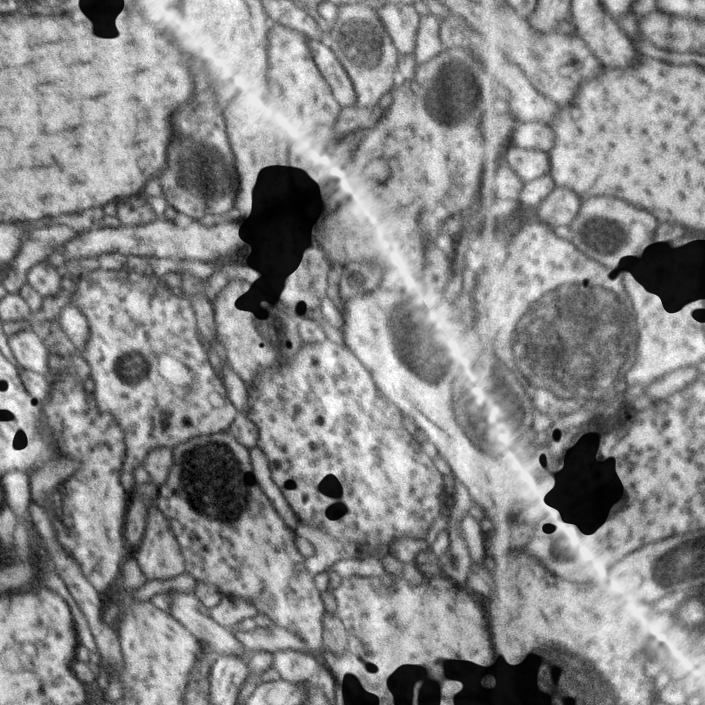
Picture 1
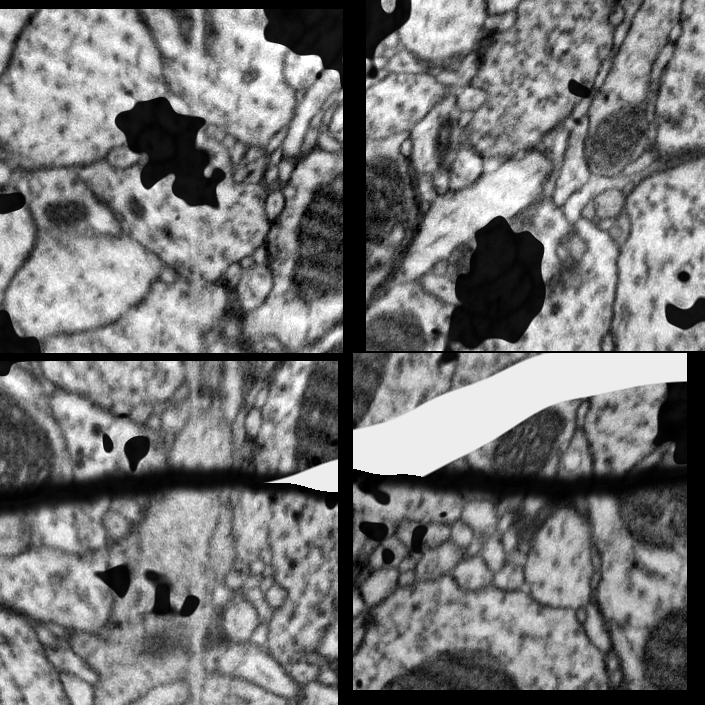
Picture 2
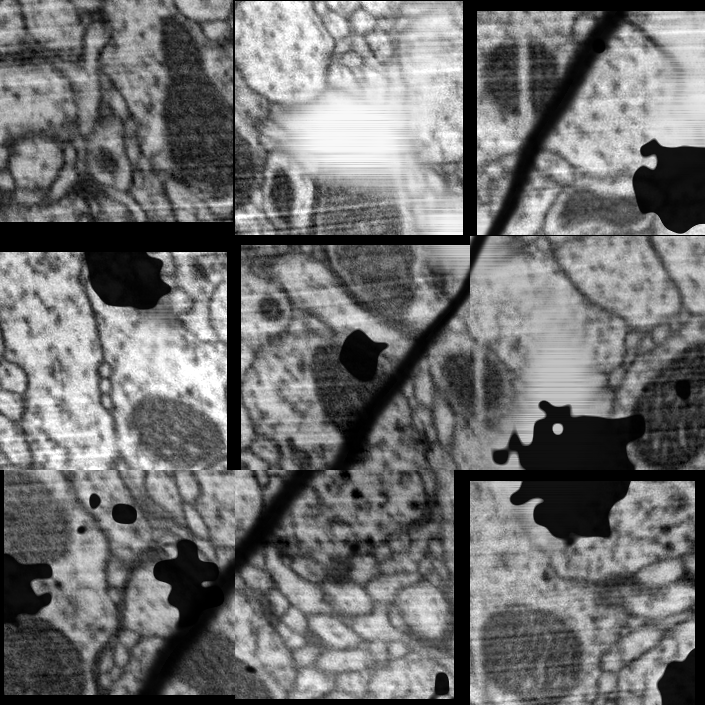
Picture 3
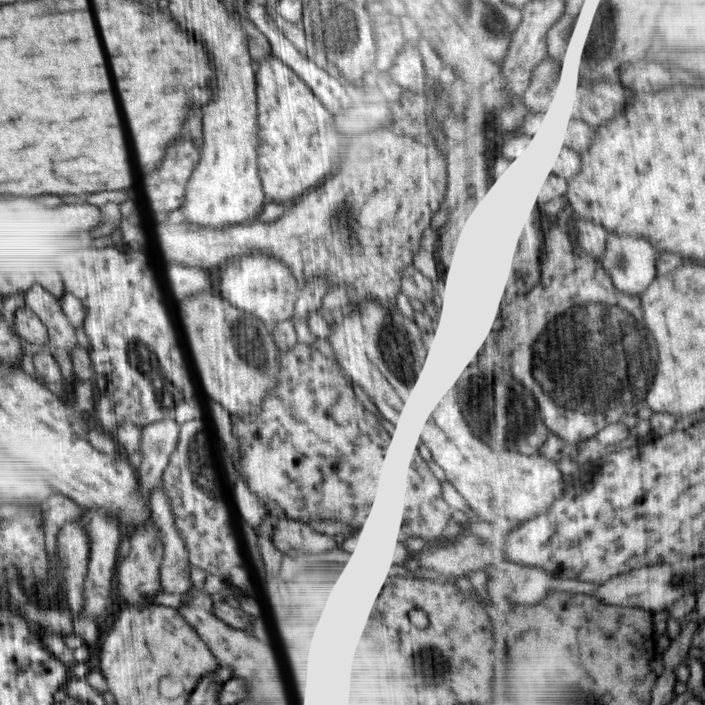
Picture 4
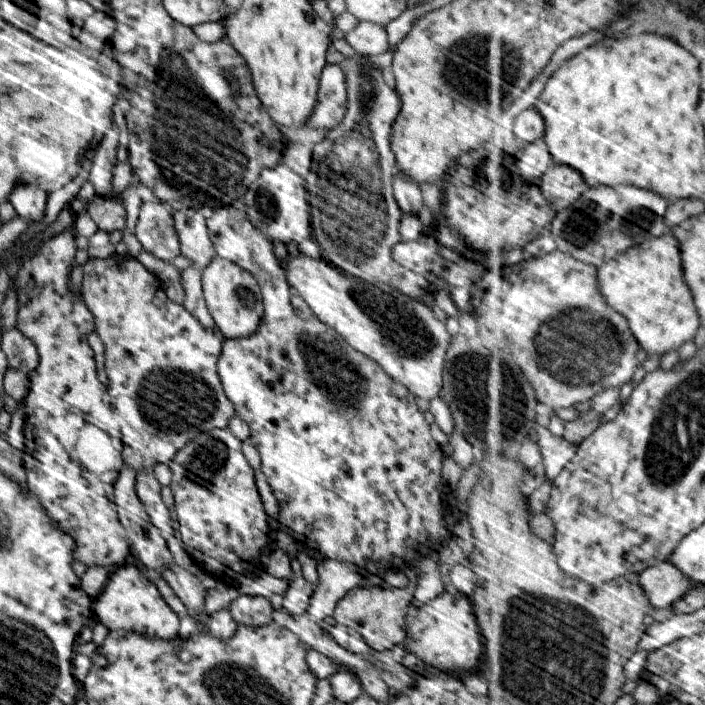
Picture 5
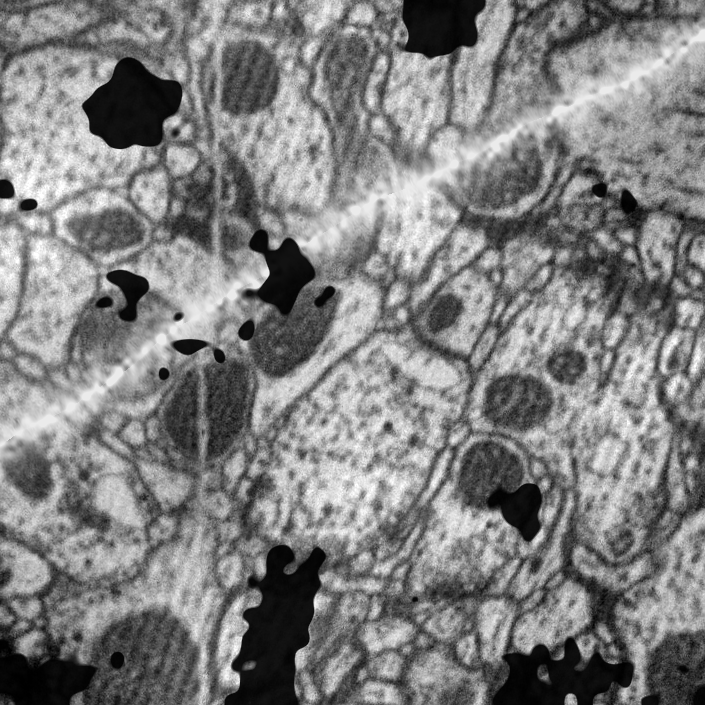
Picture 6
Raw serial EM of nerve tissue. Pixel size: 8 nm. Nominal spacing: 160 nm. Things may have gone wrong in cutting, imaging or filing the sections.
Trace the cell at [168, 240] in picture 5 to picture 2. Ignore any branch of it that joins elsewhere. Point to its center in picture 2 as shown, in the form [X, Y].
[574, 173]

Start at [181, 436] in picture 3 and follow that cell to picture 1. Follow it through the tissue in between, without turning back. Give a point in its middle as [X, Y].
[150, 371]

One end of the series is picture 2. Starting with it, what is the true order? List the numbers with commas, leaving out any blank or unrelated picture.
2, 3, 5, 6, 1, 4

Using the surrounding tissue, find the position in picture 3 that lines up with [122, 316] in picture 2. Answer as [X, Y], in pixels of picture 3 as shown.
[552, 296]

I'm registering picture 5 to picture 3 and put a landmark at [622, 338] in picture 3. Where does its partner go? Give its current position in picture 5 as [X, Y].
[635, 346]

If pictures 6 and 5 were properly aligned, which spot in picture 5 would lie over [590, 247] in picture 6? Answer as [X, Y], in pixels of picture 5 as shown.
[106, 242]

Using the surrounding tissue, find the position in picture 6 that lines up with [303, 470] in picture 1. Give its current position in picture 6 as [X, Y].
[399, 468]

